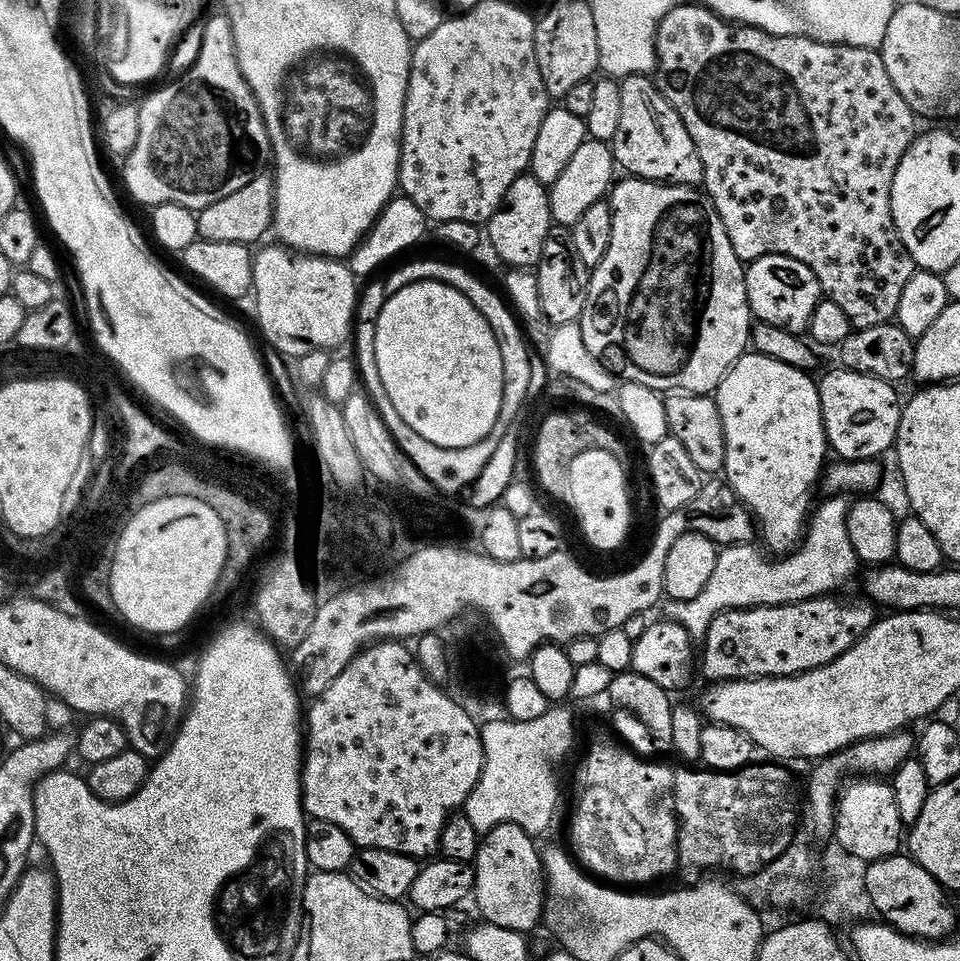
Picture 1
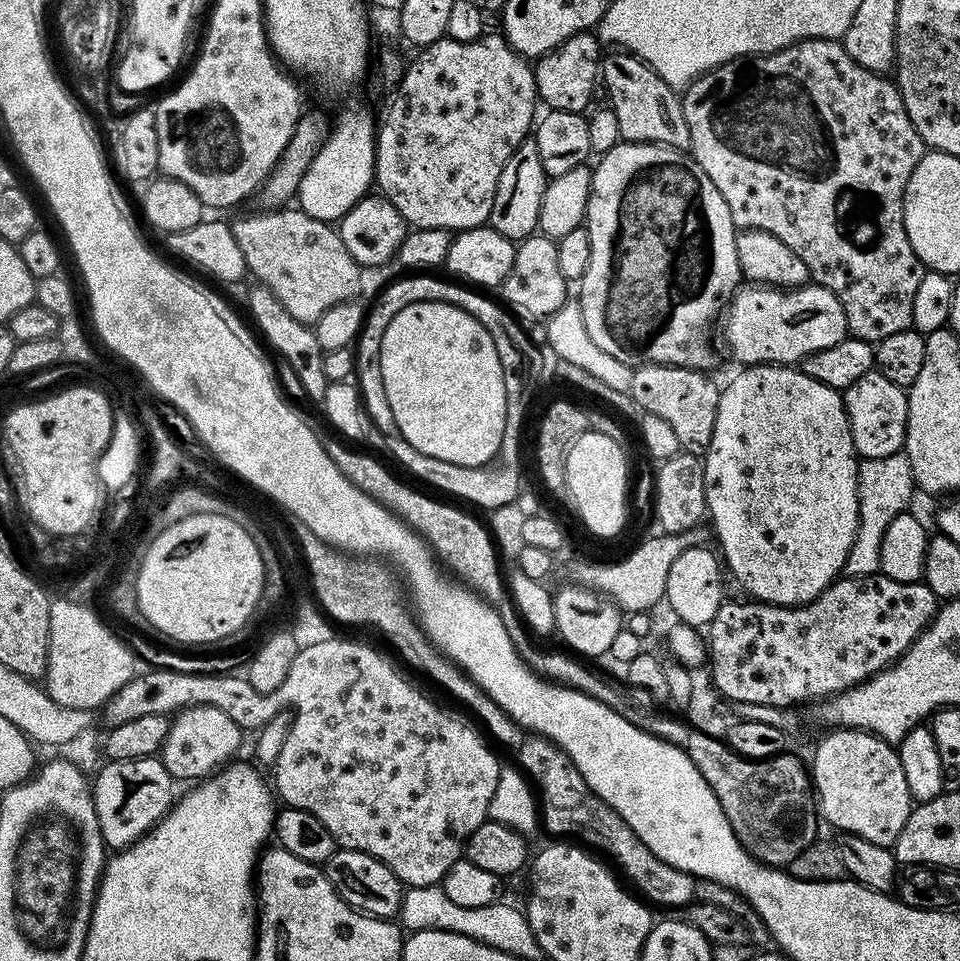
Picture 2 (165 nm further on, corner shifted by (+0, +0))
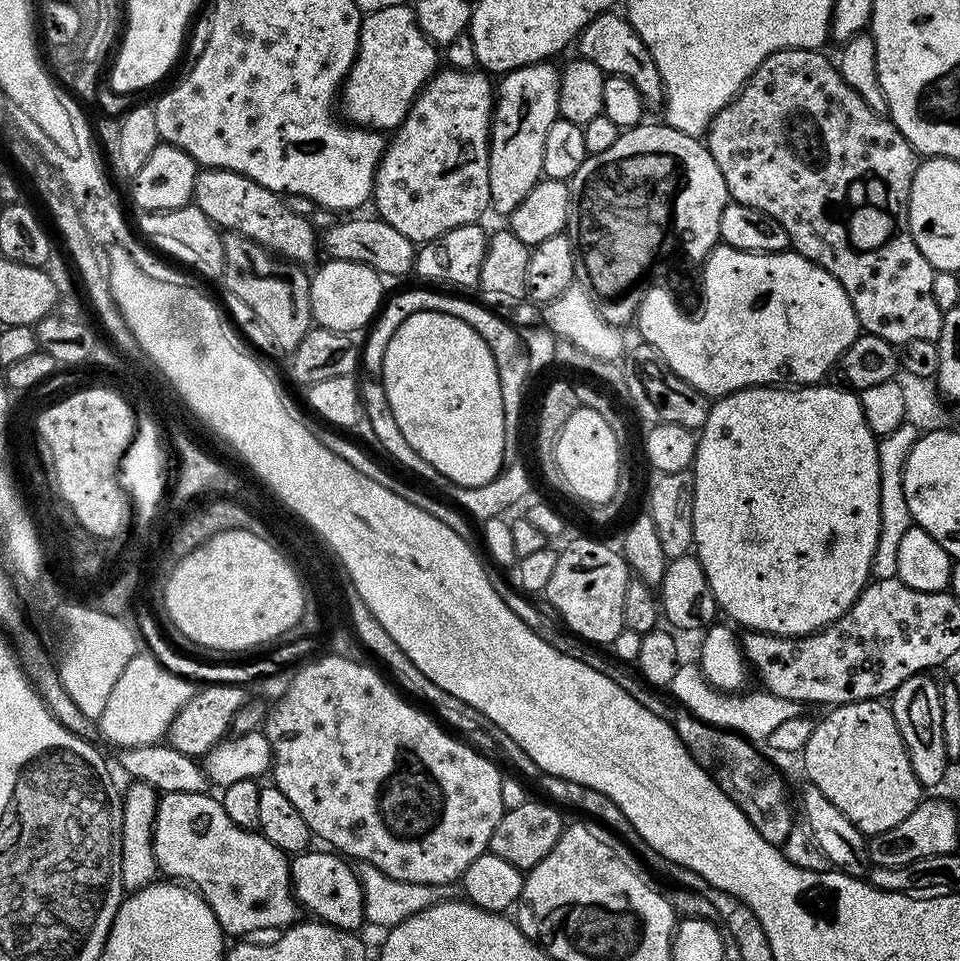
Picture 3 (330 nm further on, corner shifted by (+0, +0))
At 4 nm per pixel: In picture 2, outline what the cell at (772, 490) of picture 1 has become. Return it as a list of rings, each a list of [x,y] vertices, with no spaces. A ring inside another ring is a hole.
[[[753,364],[741,367],[739,371],[728,385],[723,385],[710,446],[702,456],[706,516],[709,521],[712,519],[712,532],[720,543],[718,552],[727,575],[732,575],[748,591],[745,593],[751,599],[761,604],[808,604],[818,594],[825,592],[832,581],[841,575],[842,569],[847,565],[852,543],[856,541],[856,532],[860,529],[860,497],[856,487],[858,457],[850,434],[848,415],[844,409],[844,398],[837,389],[822,386],[822,382],[814,382],[814,378],[810,378],[796,366]]]

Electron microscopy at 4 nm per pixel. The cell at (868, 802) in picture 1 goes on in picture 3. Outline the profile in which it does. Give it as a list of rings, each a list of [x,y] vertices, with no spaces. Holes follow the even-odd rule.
[[[855,700],[849,704],[835,705],[812,727],[810,742],[806,742],[802,759],[807,783],[818,786],[854,826],[865,834],[885,832],[902,818],[910,818],[922,799],[922,789],[914,774],[914,766],[910,766],[910,754],[902,742],[902,734],[898,730],[898,722],[894,722],[894,714],[887,703],[880,700]]]

